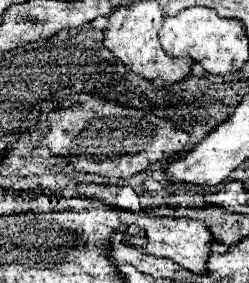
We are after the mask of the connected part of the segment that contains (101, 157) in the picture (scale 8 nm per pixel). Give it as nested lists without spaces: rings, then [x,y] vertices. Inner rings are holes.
[[[89,94],[73,96],[69,102],[61,104],[49,114],[49,122],[51,130],[43,144],[49,146],[53,154],[63,156],[79,172],[107,178],[131,178],[153,162],[173,156],[189,142],[187,132],[177,130],[171,122],[157,118],[151,112],[121,108],[119,104],[97,100],[97,96]]]

